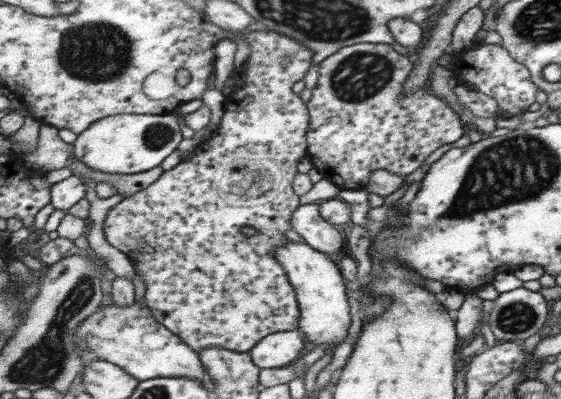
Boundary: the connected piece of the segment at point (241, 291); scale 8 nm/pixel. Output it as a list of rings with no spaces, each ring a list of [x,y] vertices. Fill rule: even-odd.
[[[257,30],[249,33],[247,44],[250,46],[251,54],[245,63],[246,68],[243,71],[243,77],[240,83],[236,84],[226,96],[224,114],[215,132],[203,143],[200,143],[188,158],[181,160],[174,168],[165,171],[161,178],[149,186],[149,188],[141,190],[141,192],[133,196],[126,197],[120,203],[117,203],[117,206],[111,209],[104,224],[107,241],[115,248],[121,250],[121,252],[126,252],[134,262],[138,273],[144,276],[144,283],[147,283],[148,288],[146,304],[154,312],[157,320],[163,326],[178,334],[190,347],[197,351],[209,347],[221,347],[249,353],[259,341],[263,341],[269,334],[299,329],[302,316],[296,289],[289,280],[288,271],[276,259],[275,254],[277,249],[285,246],[287,242],[291,242],[287,240],[287,236],[283,232],[292,229],[293,213],[302,205],[300,201],[301,196],[294,190],[294,182],[299,172],[297,164],[303,160],[303,157],[309,156],[308,130],[312,118],[308,104],[301,100],[299,94],[293,92],[293,86],[299,80],[305,78],[307,70],[313,64],[313,56],[316,55],[316,52],[312,48],[305,46],[304,43],[297,42],[296,39],[270,30],[269,32]],[[243,226],[253,227],[256,229],[256,232],[253,236],[245,237],[241,233]]]

